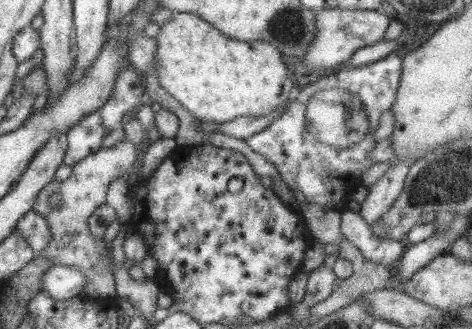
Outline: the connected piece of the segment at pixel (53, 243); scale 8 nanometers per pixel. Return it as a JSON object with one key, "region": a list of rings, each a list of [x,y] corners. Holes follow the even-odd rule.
{"region":[[[127,136],[109,148],[101,146],[97,151],[90,153],[72,165],[68,179],[66,178],[63,181],[53,179],[46,183],[39,189],[39,193],[31,205],[31,210],[35,210],[37,214],[45,218],[45,223],[49,226],[51,233],[49,244],[43,247],[37,255],[53,260],[53,264],[81,270],[87,278],[85,287],[81,289],[81,295],[95,299],[107,298],[115,294],[114,277],[111,274],[111,269],[109,269],[112,261],[110,247],[103,239],[91,237],[87,227],[87,218],[99,205],[104,203],[109,183],[115,180],[115,177],[126,174],[127,169],[134,164],[138,158],[136,156],[137,151],[138,148],[135,148],[135,144]],[[51,193],[57,193],[61,197],[60,205],[51,206],[49,204]]]}

